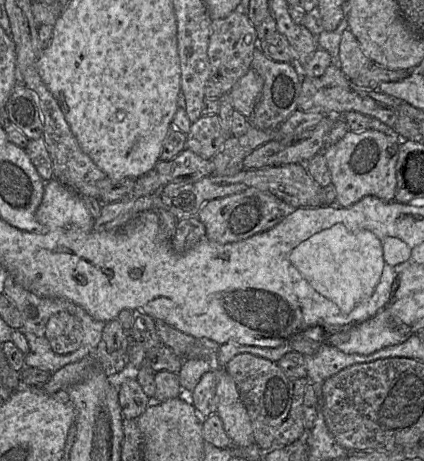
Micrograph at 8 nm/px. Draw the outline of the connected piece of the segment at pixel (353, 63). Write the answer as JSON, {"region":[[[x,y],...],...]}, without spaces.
{"region":[[[349,28],[342,33],[339,59],[342,72],[352,82],[367,73],[373,65],[377,65],[366,57]]]}

